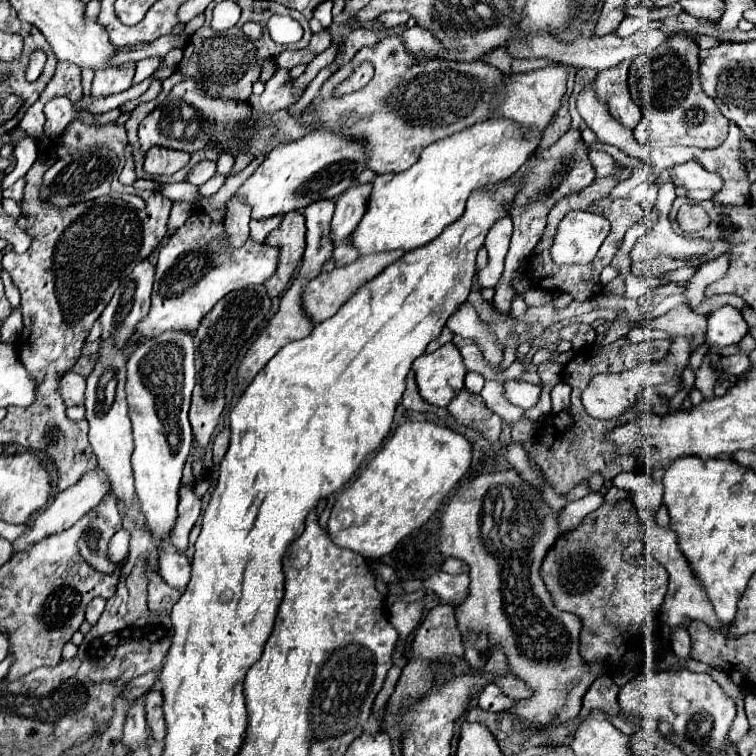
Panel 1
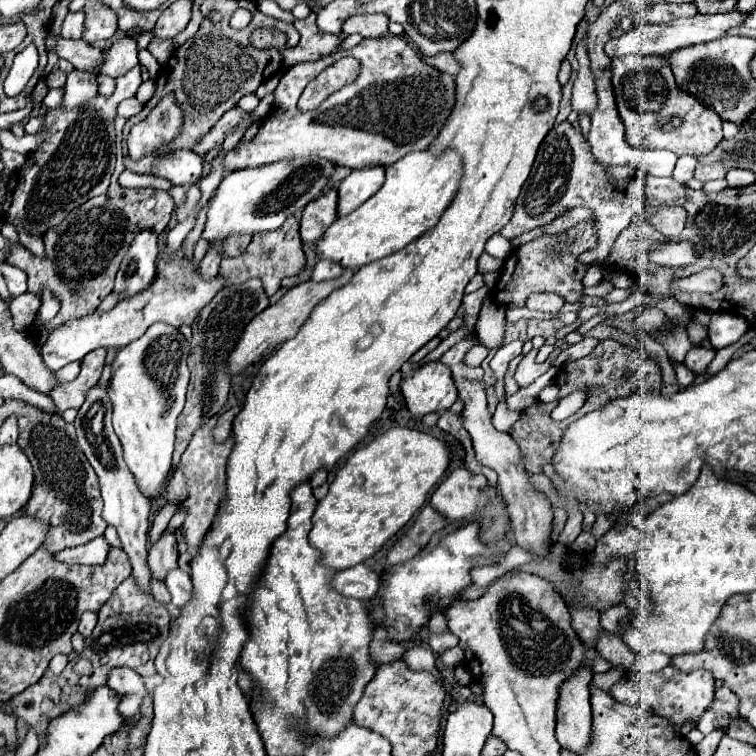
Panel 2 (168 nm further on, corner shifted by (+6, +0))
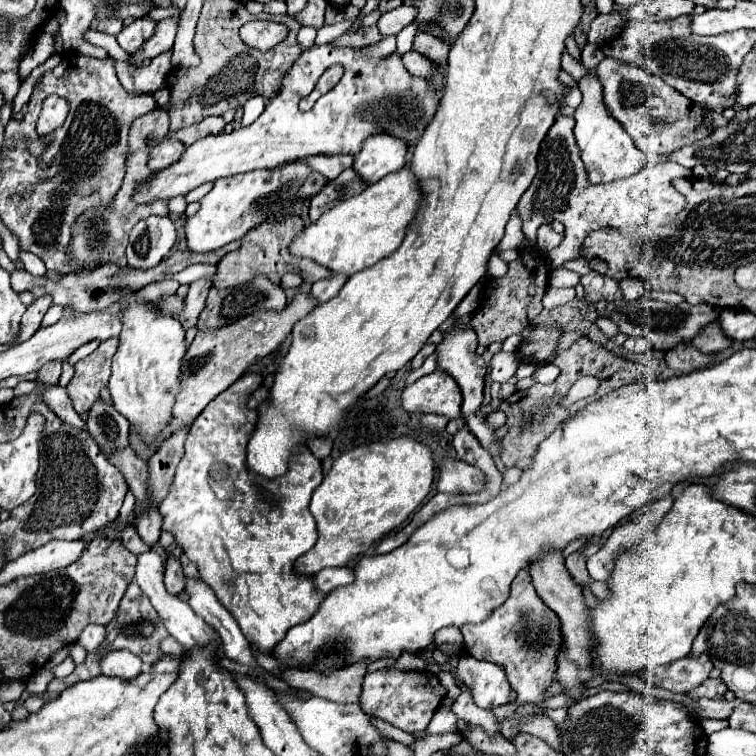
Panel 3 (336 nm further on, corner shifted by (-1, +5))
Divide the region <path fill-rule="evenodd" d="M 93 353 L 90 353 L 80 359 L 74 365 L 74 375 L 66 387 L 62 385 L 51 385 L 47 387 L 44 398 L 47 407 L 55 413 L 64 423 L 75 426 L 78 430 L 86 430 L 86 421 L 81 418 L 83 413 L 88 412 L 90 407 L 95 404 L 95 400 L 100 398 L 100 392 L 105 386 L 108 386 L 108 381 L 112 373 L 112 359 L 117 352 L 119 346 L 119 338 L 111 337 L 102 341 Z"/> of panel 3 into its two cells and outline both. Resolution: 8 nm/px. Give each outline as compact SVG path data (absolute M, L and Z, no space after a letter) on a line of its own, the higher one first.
M119 338L102 341L93 353L80 359L74 365L74 375L66 386L67 394L77 414L88 412L100 398L100 392L112 373L112 359L119 346Z
M58 384L51 385L47 387L44 398L47 407L51 408L51 411L60 417L64 423L75 426L78 430L86 430L86 421L72 407L72 402L69 394L67 394L66 387Z

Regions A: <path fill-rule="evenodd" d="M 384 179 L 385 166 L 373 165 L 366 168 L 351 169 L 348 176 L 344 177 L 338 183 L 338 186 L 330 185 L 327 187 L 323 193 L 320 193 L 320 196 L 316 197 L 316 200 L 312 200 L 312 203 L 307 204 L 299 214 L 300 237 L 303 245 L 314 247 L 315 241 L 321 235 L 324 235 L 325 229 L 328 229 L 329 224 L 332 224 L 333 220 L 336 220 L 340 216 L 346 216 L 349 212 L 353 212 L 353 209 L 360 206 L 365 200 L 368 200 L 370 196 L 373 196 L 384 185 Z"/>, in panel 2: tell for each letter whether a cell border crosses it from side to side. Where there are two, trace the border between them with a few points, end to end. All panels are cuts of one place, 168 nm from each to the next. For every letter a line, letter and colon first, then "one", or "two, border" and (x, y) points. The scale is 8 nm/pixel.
A: two, border (337, 186), (337, 201), (338, 216)

